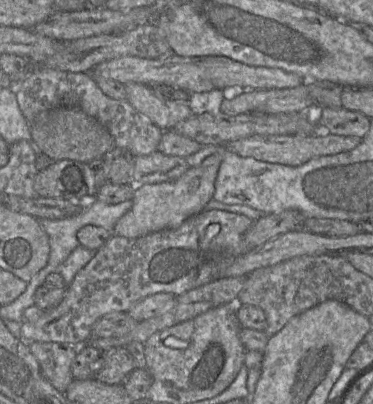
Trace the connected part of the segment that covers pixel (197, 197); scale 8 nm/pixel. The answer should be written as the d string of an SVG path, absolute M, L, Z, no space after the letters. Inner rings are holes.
M220 146L218 151L207 157L198 167L190 167L178 179L171 182L162 182L156 184L143 184L135 186L134 195L131 199L133 205L115 224L112 235L127 238L137 238L148 233L175 229L179 227L188 218L204 211L207 203L213 199L215 192L215 179L218 169L222 162L222 155L225 154L225 148Z

